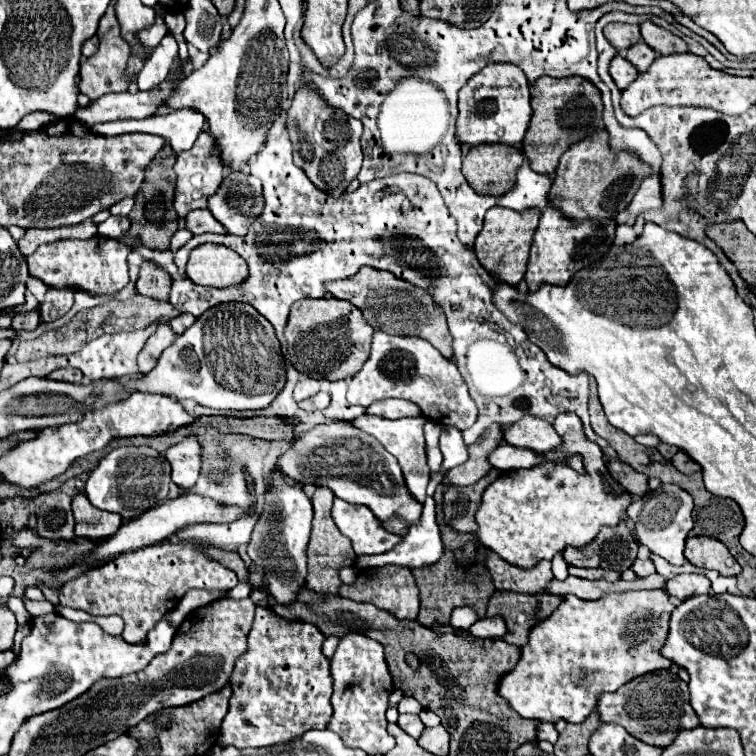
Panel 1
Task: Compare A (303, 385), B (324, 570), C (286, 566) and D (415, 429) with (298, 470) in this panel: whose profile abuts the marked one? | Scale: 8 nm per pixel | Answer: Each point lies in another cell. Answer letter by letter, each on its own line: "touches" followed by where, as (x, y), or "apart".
A: apart
B: touches (328, 489)
C: touches (287, 478)
D: touches (393, 456)

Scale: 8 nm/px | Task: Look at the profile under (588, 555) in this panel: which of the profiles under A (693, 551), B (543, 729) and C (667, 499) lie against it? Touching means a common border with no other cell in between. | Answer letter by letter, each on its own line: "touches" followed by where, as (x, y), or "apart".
A: apart
B: apart
C: touches (633, 534)

